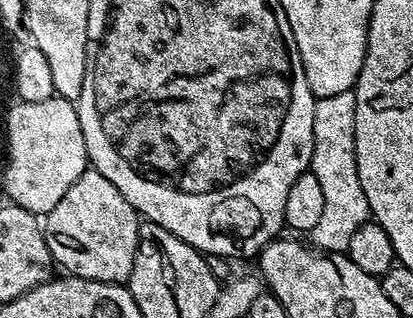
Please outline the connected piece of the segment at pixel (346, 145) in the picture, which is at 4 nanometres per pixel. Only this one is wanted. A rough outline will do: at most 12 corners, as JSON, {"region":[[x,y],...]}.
{"region":[[356,95],[314,107],[310,172],[326,198],[310,234],[347,254],[370,219],[358,179]]}

